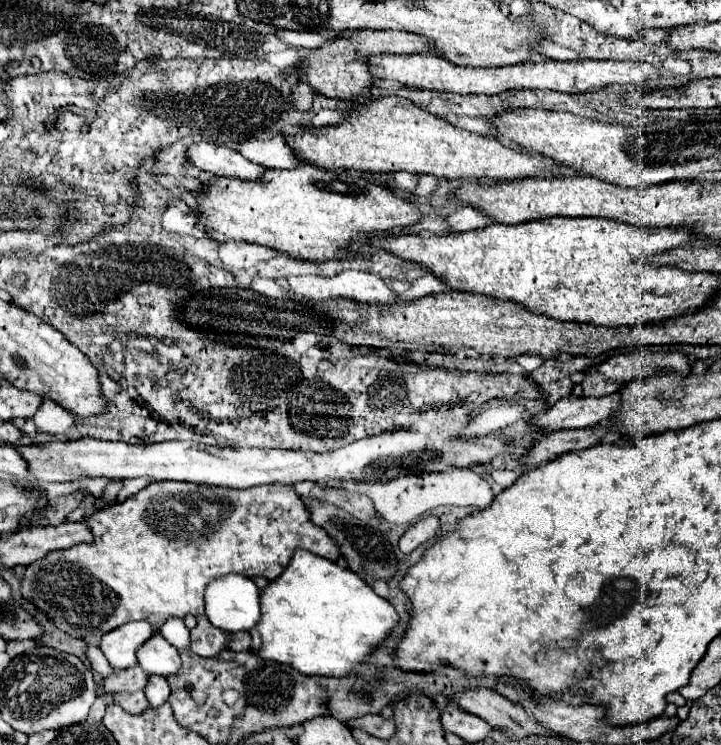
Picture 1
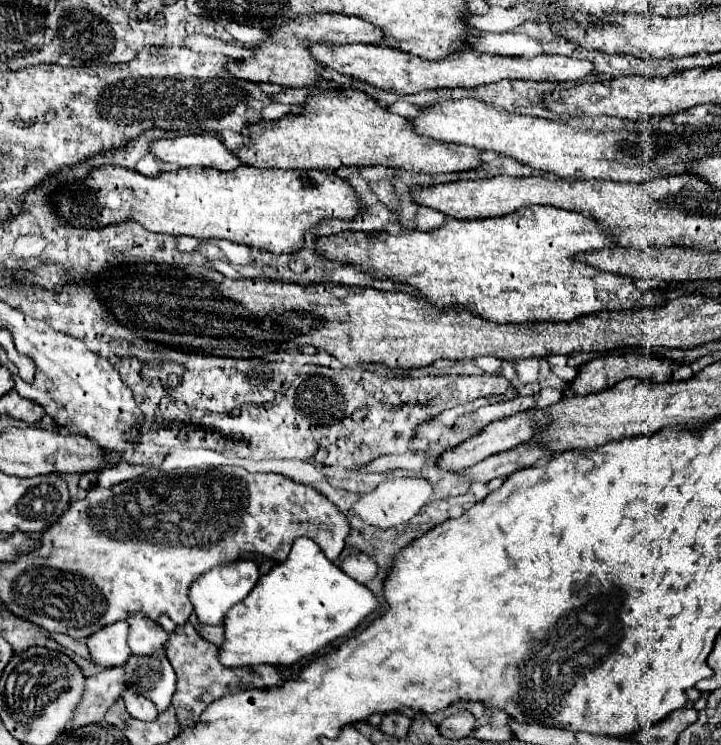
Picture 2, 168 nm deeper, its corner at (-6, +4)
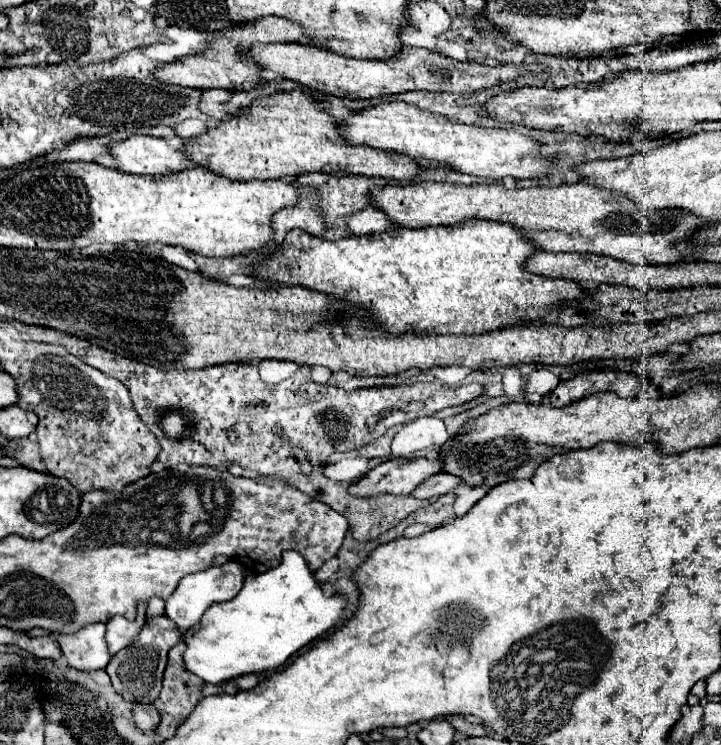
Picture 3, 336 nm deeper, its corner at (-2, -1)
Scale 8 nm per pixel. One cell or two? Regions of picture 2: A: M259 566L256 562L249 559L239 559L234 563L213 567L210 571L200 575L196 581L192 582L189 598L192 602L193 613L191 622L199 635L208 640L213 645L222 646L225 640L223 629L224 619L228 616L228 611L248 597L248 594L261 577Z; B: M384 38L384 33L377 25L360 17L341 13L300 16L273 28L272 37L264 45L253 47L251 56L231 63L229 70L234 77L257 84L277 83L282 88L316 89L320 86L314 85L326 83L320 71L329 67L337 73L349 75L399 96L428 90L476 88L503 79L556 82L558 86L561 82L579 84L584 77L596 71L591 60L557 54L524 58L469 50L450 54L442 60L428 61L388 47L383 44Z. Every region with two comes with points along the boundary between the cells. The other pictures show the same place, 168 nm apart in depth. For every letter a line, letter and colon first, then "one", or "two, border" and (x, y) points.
A: two, border (194, 611), (197, 619), (202, 624), (222, 626)
B: two, border (382, 44), (364, 43), (360, 40), (334, 45), (315, 43), (309, 51), (326, 67)

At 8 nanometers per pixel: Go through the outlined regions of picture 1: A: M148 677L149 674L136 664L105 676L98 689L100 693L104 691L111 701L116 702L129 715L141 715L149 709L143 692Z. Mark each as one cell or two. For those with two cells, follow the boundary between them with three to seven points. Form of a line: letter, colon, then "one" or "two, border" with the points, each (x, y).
A: two, border (142, 691), (120, 691), (111, 698)

